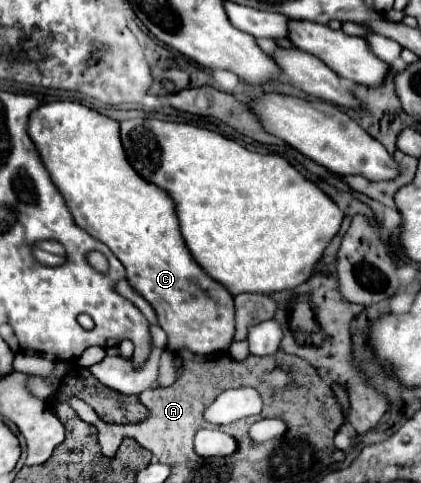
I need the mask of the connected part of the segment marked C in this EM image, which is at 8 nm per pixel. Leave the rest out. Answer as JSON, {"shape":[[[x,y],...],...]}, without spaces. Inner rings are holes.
{"shape":[[[51,101],[31,111],[27,133],[41,157],[41,163],[47,167],[51,179],[55,181],[55,187],[65,199],[75,223],[93,239],[99,239],[113,251],[113,255],[125,265],[127,281],[131,283],[131,287],[135,287],[157,311],[159,325],[169,337],[169,349],[177,351],[179,347],[187,347],[189,351],[199,355],[227,351],[235,335],[233,297],[223,291],[219,283],[207,279],[207,275],[203,275],[203,271],[195,267],[191,255],[187,255],[187,247],[183,247],[171,199],[157,191],[155,185],[143,183],[143,179],[139,179],[139,175],[131,171],[131,165],[123,155],[119,123],[77,101]]]}

